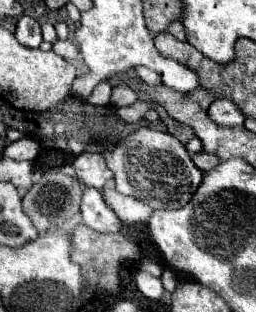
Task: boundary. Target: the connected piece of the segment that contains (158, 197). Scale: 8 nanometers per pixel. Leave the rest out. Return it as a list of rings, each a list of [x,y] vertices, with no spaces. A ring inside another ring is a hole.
[[[140,127],[118,143],[108,159],[108,167],[114,171],[118,193],[134,197],[152,209],[182,209],[202,181],[202,171],[192,163],[186,147],[174,135],[152,127]]]

